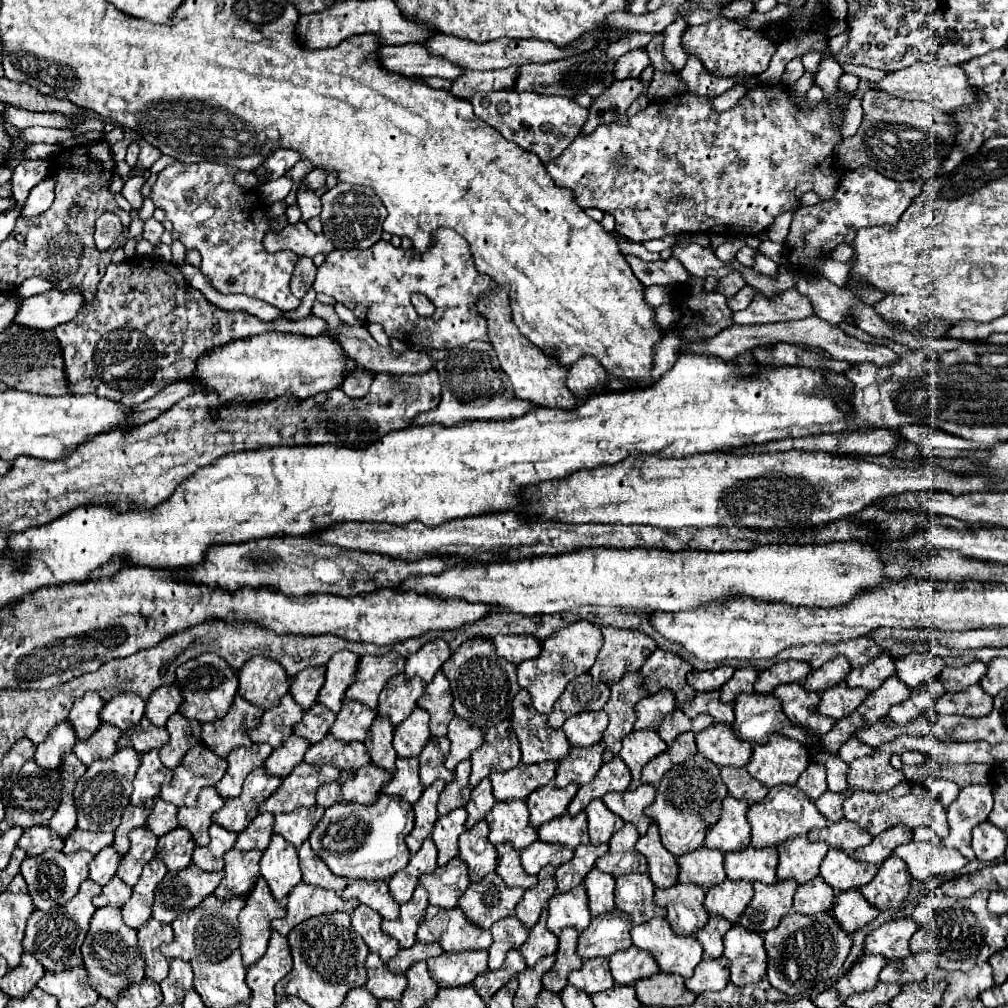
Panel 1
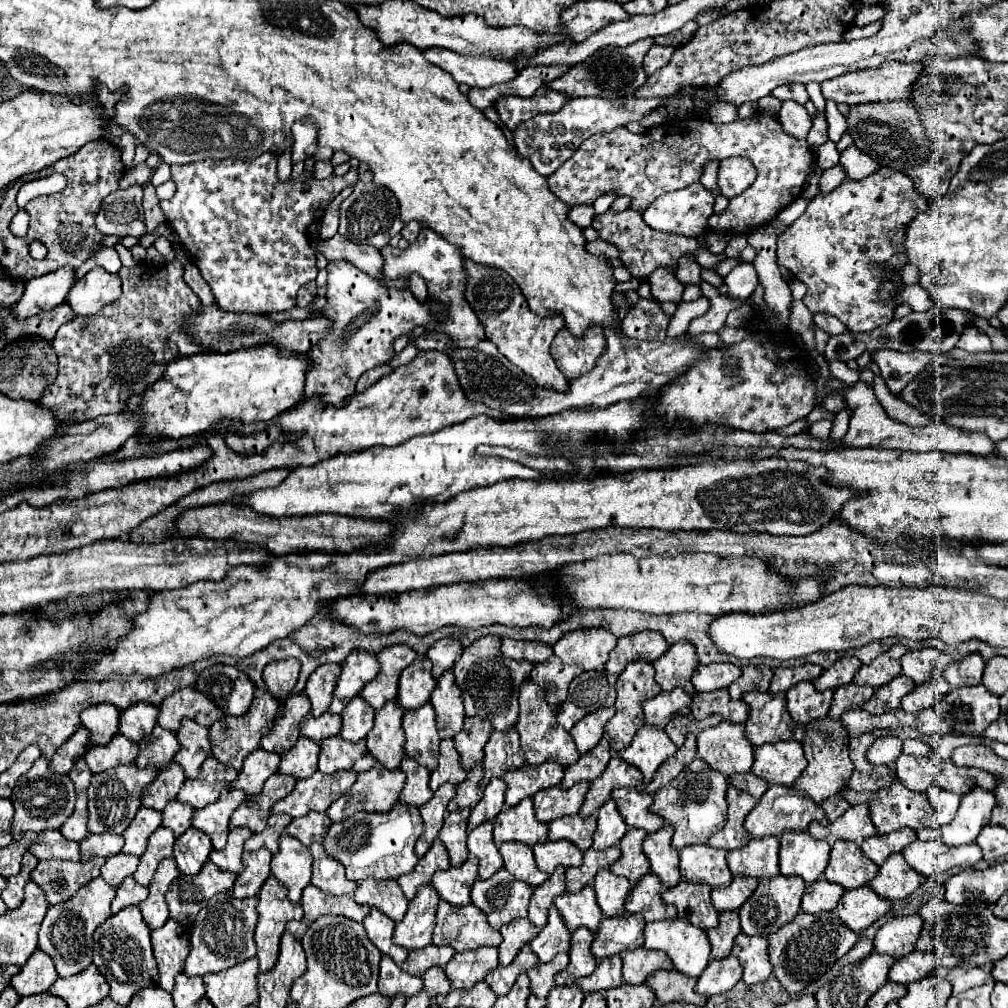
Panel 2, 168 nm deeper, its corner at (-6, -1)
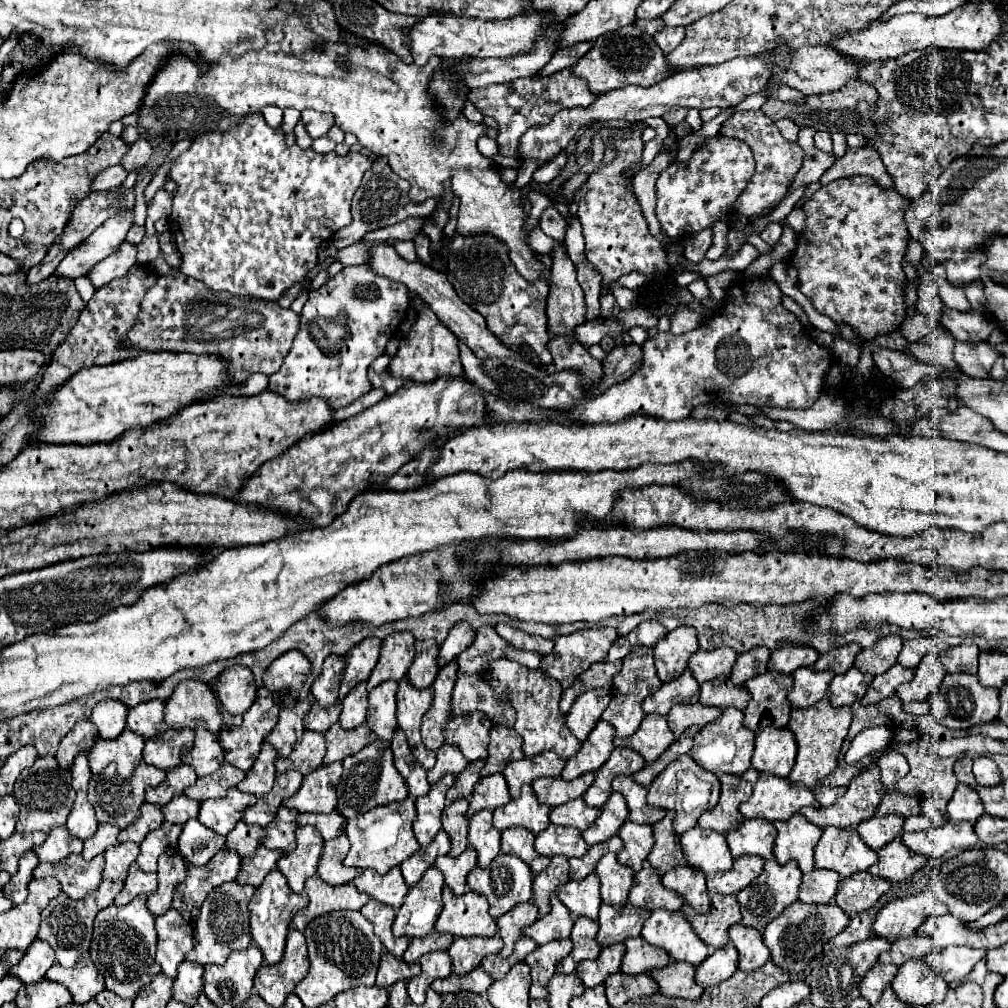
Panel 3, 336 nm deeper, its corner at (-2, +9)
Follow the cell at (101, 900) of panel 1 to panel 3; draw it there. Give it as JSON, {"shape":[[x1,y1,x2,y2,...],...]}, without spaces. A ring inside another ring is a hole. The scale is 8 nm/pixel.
{"shape":[[132,864,130,870,128,870,128,878,124,882,124,888,122,892,116,896,116,904,122,906,122,904,128,904,132,898,136,898,138,894,150,894,154,892,158,886,156,882,156,874,146,874,138,868,138,864]]}

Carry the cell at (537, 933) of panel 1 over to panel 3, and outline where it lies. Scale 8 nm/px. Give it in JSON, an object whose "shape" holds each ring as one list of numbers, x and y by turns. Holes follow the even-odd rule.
{"shape":[[556,896,550,898,550,904,552,904,552,910,546,916,538,918,536,924,524,928,524,936,532,938,536,944,548,944,552,940,562,940,570,936,570,930,574,924,570,912,566,912,566,906,560,904]]}

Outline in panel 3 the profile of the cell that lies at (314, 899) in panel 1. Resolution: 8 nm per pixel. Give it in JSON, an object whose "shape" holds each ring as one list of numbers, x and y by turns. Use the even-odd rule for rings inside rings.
{"shape":[[312,876,306,880,304,892,308,894,310,904,292,918,292,926,300,932,304,932,306,924,320,914,326,914,332,910,360,910,370,900,368,894,356,890,356,886,352,884,330,886,322,882,318,876]]}

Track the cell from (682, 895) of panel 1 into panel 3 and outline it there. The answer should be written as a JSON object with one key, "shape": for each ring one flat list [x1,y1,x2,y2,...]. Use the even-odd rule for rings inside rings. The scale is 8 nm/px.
{"shape":[[680,864,678,868,662,876,662,886,680,894,696,912,706,914,710,910,710,898,706,890,704,872,698,872,694,868,688,868,686,864]]}

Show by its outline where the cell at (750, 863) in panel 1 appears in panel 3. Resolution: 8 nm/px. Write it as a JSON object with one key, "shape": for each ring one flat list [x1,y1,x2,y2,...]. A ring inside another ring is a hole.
{"shape":[[762,818,744,820,738,830,726,834,726,842,732,852,732,858,758,856,770,860,774,840,776,840,776,828]]}

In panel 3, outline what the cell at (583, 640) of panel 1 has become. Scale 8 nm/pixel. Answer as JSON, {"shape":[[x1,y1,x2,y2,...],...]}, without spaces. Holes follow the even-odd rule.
{"shape":[[588,628,588,630,578,630,566,636,556,636,554,638,554,652,542,658,540,670,546,672,548,676,556,678,562,688,568,688,578,674,582,674,592,662,600,662,606,658,610,646,618,638,614,628]]}

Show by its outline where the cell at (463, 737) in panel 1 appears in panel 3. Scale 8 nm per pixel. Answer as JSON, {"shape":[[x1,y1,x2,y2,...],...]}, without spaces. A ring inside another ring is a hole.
{"shape":[[470,712,456,716,448,722,444,730,444,742,456,744,468,762,478,758,486,758,488,752,488,736,492,722,482,712]]}

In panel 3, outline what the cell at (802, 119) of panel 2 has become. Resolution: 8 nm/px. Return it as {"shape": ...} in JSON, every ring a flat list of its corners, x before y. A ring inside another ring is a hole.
{"shape":[[778,120,776,126,778,126,780,134,782,134,786,140,796,142,796,138,798,138,798,130,800,130,800,128,798,128,792,120]]}

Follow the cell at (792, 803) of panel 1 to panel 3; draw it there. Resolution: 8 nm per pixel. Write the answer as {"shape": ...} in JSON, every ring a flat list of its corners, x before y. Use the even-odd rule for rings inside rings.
{"shape":[[760,776,750,800,740,804,740,812,744,818,764,818,768,822,776,822,788,820,804,806,820,808,820,802,810,788,778,776]]}

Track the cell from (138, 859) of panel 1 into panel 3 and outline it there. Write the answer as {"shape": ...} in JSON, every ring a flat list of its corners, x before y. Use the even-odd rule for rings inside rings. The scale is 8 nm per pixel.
{"shape":[[164,822,158,830,150,832,144,838,144,842,140,844,140,856,138,856,136,864,144,872,156,872,158,856,164,852,176,852,178,836,180,836,180,826]]}

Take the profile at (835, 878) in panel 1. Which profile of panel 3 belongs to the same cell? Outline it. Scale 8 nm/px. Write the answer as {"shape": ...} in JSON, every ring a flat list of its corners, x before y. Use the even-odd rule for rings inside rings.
{"shape":[[826,828,814,848,814,866,834,870,844,878,868,870,876,862,876,852,862,842,854,828]]}

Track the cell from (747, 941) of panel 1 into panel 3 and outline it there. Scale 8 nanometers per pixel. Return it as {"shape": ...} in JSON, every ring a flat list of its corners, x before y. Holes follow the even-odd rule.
{"shape":[[734,924,728,930,728,934,740,954,740,958,738,958,740,970,756,970,768,962,770,952,764,946,762,934,756,928,746,928,742,924]]}

